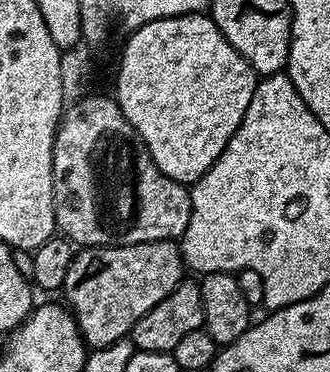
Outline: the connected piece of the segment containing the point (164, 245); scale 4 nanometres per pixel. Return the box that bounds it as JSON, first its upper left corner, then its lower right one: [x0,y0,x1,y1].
[62,240,185,350]

